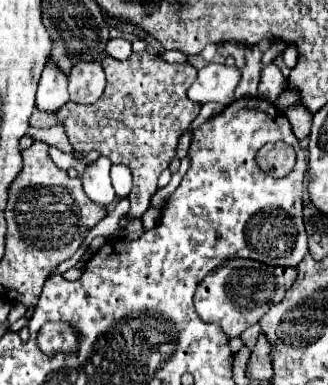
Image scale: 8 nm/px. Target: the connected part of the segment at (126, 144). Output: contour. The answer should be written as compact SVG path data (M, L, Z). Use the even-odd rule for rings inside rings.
M132 53L130 59L118 61L106 55L102 61L106 71L106 91L102 99L92 105L68 101L56 115L34 109L30 117L32 127L64 125L70 145L78 153L96 151L112 163L122 163L132 171L134 183L130 201L136 201L136 217L140 217L158 189L160 173L170 165L176 155L180 137L188 131L194 117L200 113L200 103L188 99L188 87L196 81L194 65L170 65L156 53Z

